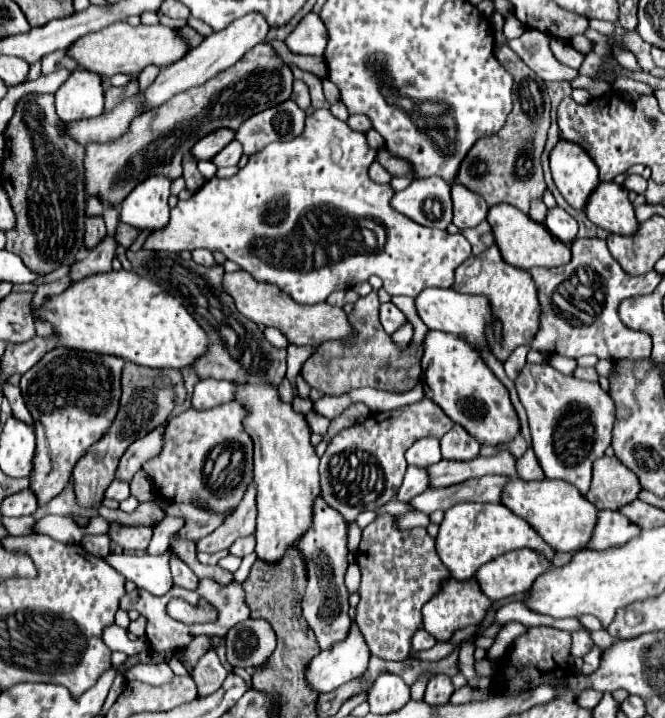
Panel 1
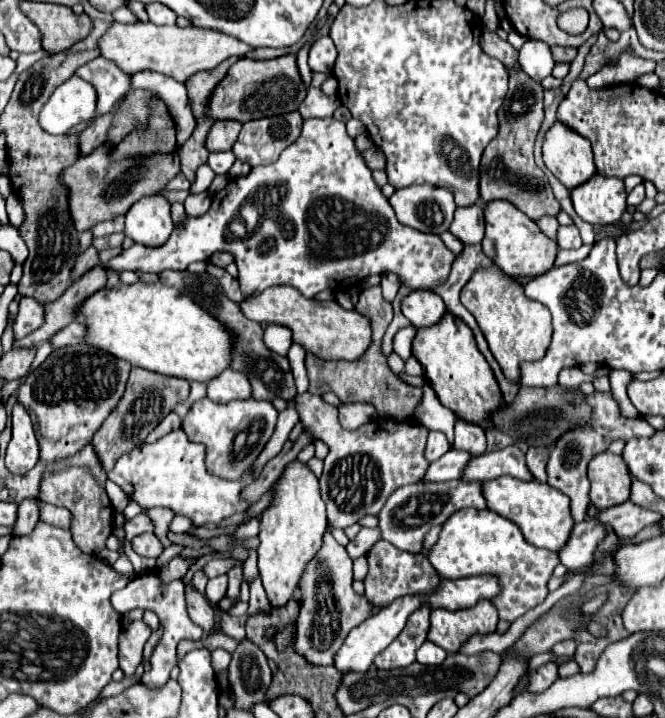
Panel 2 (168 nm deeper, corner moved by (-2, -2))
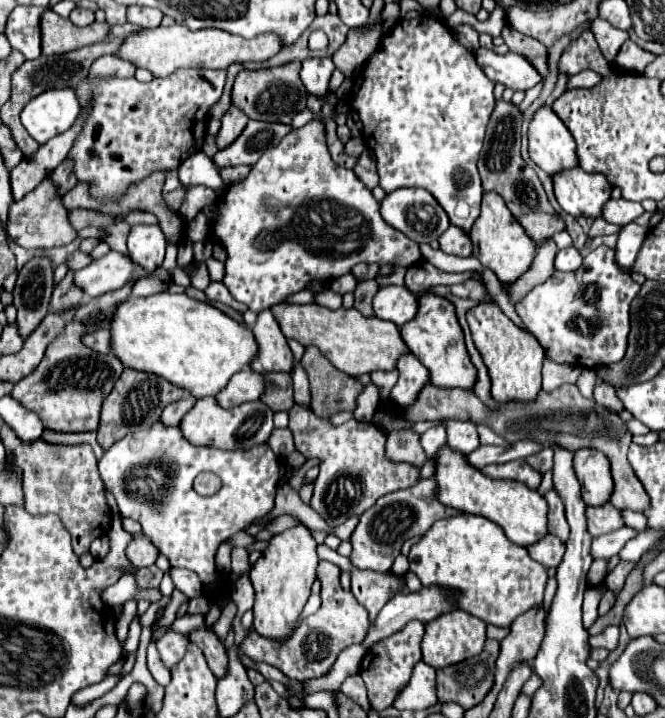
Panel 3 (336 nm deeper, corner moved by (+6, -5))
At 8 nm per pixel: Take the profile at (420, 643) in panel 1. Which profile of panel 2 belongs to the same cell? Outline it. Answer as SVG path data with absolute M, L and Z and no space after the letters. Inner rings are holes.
M429 640L417 650L417 662L427 664L427 666L437 666L437 664L441 664L441 662L445 660L445 656L447 656L447 652L445 652L443 648L431 644Z

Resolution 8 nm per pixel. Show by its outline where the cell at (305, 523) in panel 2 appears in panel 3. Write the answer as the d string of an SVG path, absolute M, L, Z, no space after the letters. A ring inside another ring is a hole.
M297 523L295 527L271 537L261 559L257 559L257 563L249 571L249 577L255 587L253 625L261 637L285 639L291 635L297 623L297 617L309 597L309 589L315 581L317 561L319 561L317 543L311 531L303 523Z

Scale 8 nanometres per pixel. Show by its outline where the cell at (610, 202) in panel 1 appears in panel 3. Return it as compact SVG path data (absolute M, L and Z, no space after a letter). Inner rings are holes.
M581 167L555 175L553 185L561 209L573 215L575 219L601 217L603 207L611 199L611 189L613 189L607 177L591 175Z

